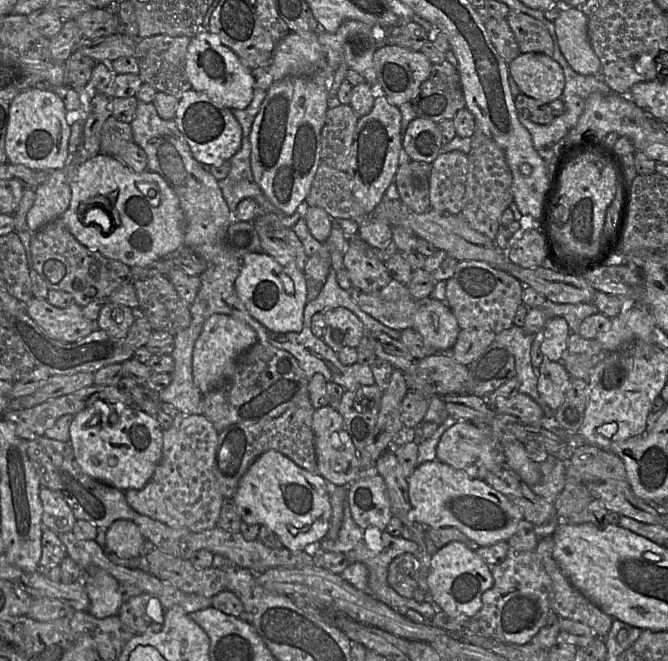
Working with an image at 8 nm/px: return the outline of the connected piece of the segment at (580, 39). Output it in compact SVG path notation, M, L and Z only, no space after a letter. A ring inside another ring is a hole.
M558 2L556 5L562 11L553 23L565 59L581 75L600 74L601 62L588 37L588 16L565 2Z

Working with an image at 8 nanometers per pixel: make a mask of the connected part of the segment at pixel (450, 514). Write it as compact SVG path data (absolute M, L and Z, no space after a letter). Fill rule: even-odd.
M440 460L418 464L407 480L413 517L416 520L433 528L457 528L478 546L491 546L501 541L507 542L516 533L519 523L524 519L520 509L501 492L485 481L470 477L464 471L451 467Z

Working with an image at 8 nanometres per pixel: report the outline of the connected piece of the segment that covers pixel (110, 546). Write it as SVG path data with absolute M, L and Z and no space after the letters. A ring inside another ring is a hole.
M119 519L106 530L105 549L121 558L138 558L142 556L145 541L134 522Z

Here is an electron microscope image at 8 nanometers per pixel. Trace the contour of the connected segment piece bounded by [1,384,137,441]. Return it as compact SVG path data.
M94 384L80 389L72 394L50 399L32 408L21 410L5 410L1 418L14 424L16 435L19 438L29 441L44 436L46 430L51 428L60 417L65 415L74 416L91 406L96 401L137 407L132 398L128 394L119 390L117 387Z

